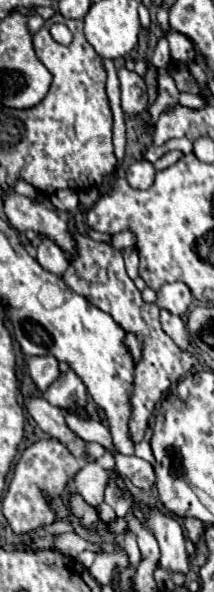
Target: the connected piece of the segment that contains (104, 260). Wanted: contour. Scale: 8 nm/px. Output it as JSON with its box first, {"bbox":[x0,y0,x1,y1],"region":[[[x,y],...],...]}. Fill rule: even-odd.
{"bbox":[64,235,198,443],"region":[[[76,235],[76,245],[78,245],[78,255],[74,261],[70,261],[70,265],[64,273],[64,283],[74,293],[86,297],[94,307],[112,315],[112,319],[116,323],[120,323],[124,331],[134,333],[142,341],[142,357],[136,363],[134,393],[132,393],[132,401],[130,401],[132,403],[130,437],[134,439],[134,443],[140,443],[144,437],[144,427],[150,421],[156,403],[166,397],[170,385],[176,383],[180,377],[184,377],[198,363],[198,359],[190,351],[182,351],[162,331],[160,321],[158,321],[160,309],[156,305],[148,305],[142,301],[140,291],[136,289],[134,281],[126,275],[120,251],[116,251],[108,243],[100,243],[100,241],[82,237],[82,235]]]}

